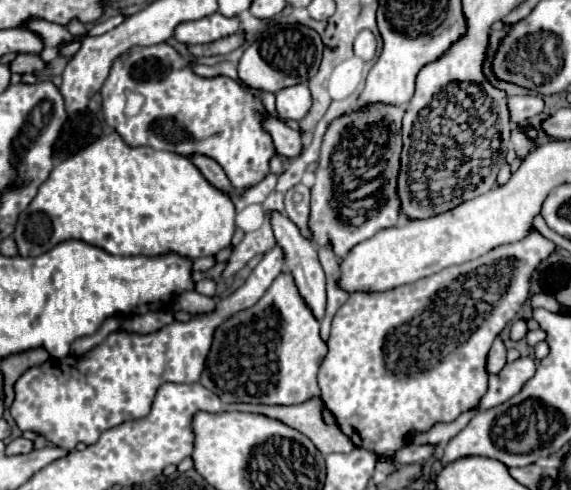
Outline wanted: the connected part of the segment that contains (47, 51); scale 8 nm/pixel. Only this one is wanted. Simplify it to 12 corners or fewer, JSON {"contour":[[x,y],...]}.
{"contour":[[39,17],[21,27],[37,33],[44,50],[41,57],[59,57],[59,45],[85,39],[71,35],[63,25]]}

